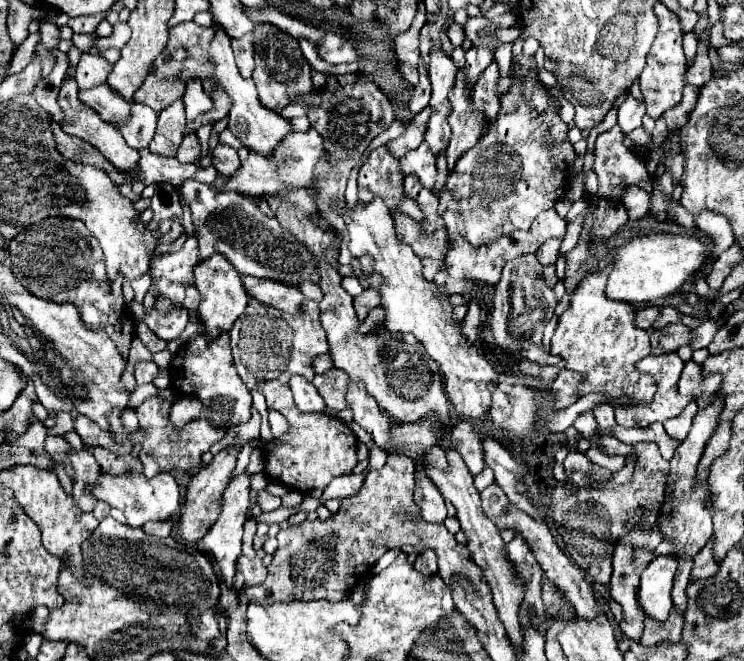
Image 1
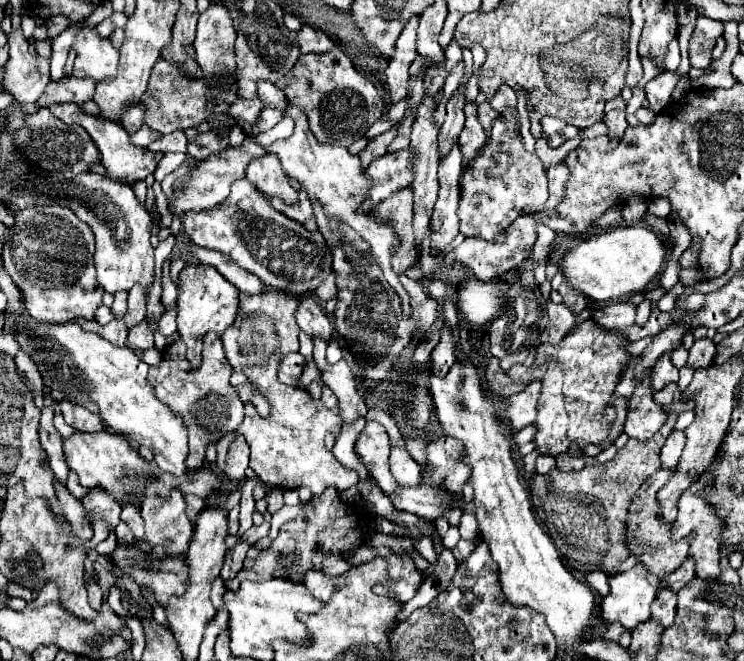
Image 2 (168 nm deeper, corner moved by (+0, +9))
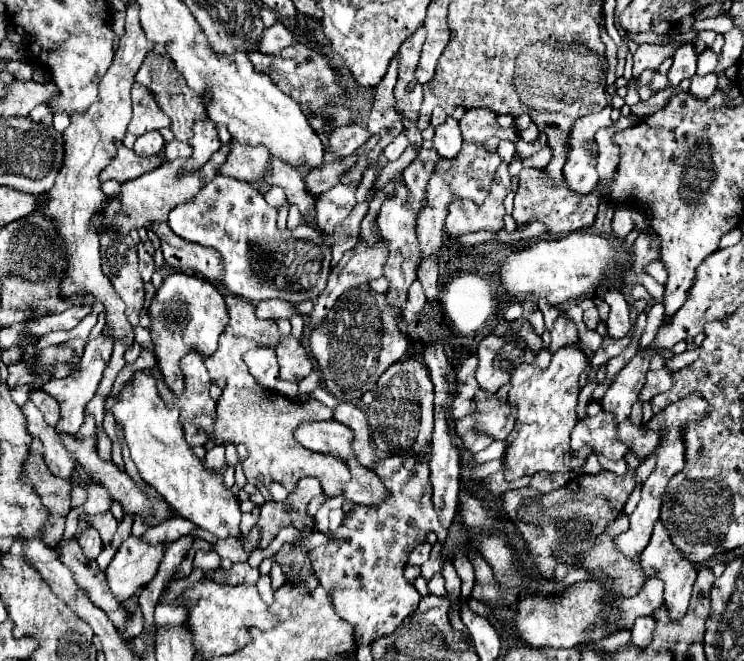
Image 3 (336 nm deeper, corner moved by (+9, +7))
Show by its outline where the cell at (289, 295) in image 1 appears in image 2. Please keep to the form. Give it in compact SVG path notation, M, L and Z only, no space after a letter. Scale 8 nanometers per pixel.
M189 243L189 253L195 257L195 261L197 263L205 263L205 265L211 265L211 267L215 267L229 283L233 283L239 291L245 291L245 293L251 293L251 295L255 295L255 293L263 293L263 283L255 277L255 275L251 275L251 273L247 273L245 269L241 269L235 261L231 261L227 255L223 255L223 253L215 253L215 251L211 251L211 249L199 249L199 245L195 245L195 243Z

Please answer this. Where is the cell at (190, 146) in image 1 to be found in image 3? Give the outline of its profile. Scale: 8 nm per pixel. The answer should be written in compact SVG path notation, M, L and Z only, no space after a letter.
M150 131L150 133L146 133L146 135L142 135L142 137L136 139L134 151L138 155L142 155L142 157L148 157L148 155L162 153L164 151L164 145L166 145L166 141L160 135L160 131Z

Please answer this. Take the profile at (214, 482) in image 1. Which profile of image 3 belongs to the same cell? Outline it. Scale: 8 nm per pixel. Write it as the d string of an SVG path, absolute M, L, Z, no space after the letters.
M130 535L104 571L110 591L114 591L114 595L122 601L130 599L138 587L146 585L156 575L164 551L164 543L152 545L144 541L144 537Z

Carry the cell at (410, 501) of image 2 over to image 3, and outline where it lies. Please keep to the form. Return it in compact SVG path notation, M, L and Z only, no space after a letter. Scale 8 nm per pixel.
M358 461L354 463L346 463L348 467L352 467L352 481L346 485L346 499L352 499L356 505L378 505L382 503L390 491L386 489L386 485L380 481L380 477L368 469L362 467Z

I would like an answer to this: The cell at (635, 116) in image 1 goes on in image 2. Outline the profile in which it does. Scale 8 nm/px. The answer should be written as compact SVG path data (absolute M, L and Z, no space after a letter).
M613 109L609 113L605 113L603 123L607 125L607 137L611 137L611 141L619 141L619 137L623 137L625 129L627 129L627 121L625 121L625 109Z

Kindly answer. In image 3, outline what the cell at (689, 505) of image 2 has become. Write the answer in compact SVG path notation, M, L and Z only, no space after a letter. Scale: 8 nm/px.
M662 519L656 521L654 525L654 533L652 533L652 539L648 543L648 547L640 553L640 559L642 559L642 567L644 571L650 575L650 577L660 577L664 581L664 587L666 587L666 595L664 595L664 603L666 607L670 609L670 619L682 619L682 615L686 613L688 609L688 603L690 603L690 593L692 593L692 587L694 587L694 581L696 581L696 565L686 559L678 547L672 543L670 535L668 535L668 529L664 525Z

